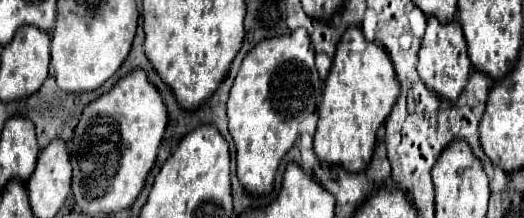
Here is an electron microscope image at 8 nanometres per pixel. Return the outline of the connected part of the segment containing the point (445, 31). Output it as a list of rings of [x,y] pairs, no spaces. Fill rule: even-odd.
[[[428,16],[428,26],[422,38],[422,48],[420,48],[420,62],[418,62],[418,72],[422,74],[424,84],[434,90],[438,96],[446,96],[448,100],[456,100],[462,92],[462,86],[466,86],[466,80],[470,76],[470,56],[468,56],[468,44],[462,36],[460,22],[448,22],[442,24],[438,18]]]

